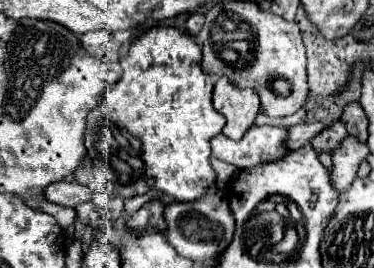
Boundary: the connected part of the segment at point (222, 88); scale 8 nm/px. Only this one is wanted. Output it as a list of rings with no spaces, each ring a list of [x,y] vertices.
[[[226,79],[216,81],[212,103],[216,111],[222,111],[228,117],[222,133],[234,141],[240,141],[246,131],[254,127],[260,111],[258,95],[252,89],[234,89]]]

